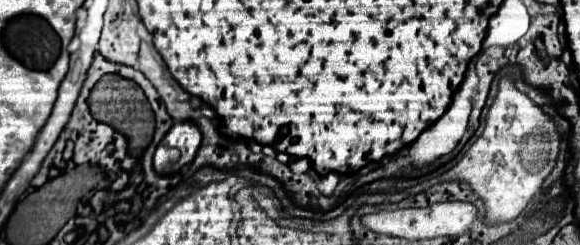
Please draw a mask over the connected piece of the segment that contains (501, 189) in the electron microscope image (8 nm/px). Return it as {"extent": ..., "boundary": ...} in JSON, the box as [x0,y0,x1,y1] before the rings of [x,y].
{"extent":[441,75,561,223],"boundary":[[[511,75],[499,83],[499,93],[487,113],[485,131],[461,157],[461,161],[441,175],[441,181],[463,179],[485,201],[485,217],[489,223],[515,219],[527,203],[539,193],[543,181],[553,171],[561,135],[555,121],[535,105],[527,93],[515,87]]]}

